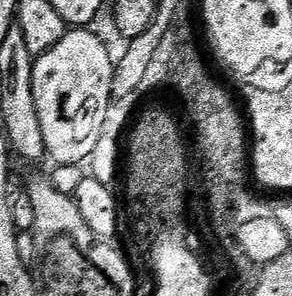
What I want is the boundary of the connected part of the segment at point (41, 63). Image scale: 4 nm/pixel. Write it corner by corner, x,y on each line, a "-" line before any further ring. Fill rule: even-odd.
72,27
62,35
62,39
58,39
58,43
54,43
54,47
50,47
50,51
39,54
34,60
34,107
38,107
38,123
42,123
42,139
46,139
46,154
49,158
53,157
60,165
76,165
79,161
87,162
98,141
106,132
107,111
114,102
112,95
112,75
114,68
114,54
104,46
104,41
93,30
88,27

